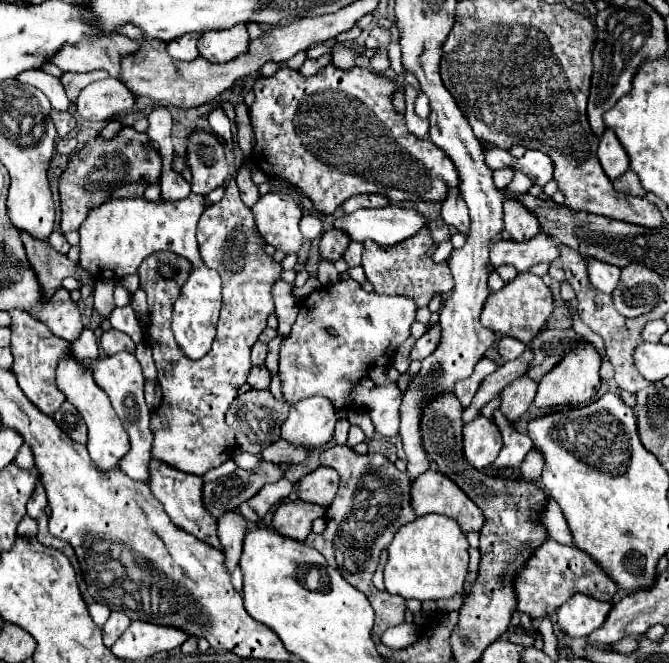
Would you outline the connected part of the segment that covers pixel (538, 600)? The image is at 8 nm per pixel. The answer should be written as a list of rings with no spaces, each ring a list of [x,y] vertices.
[[[546,541],[536,555],[524,567],[524,575],[516,579],[516,595],[518,595],[518,611],[530,615],[532,619],[542,619],[544,615],[554,613],[562,603],[566,603],[574,593],[584,593],[596,597],[600,601],[610,601],[616,593],[616,585],[584,555],[574,547],[560,545],[556,541]]]

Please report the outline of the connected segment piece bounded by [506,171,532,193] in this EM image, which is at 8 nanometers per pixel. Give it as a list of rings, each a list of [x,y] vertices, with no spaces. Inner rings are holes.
[[[516,171],[516,175],[514,175],[514,179],[512,179],[512,183],[506,187],[506,191],[528,191],[532,187],[532,181],[524,175],[524,173],[520,173],[520,171]]]

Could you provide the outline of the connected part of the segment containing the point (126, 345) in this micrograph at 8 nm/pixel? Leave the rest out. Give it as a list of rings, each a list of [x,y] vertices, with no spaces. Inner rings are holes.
[[[110,329],[110,331],[104,331],[102,337],[100,337],[100,345],[102,349],[106,351],[106,355],[116,355],[120,351],[128,351],[128,353],[134,353],[134,341],[122,333],[122,331],[116,331],[116,329]]]

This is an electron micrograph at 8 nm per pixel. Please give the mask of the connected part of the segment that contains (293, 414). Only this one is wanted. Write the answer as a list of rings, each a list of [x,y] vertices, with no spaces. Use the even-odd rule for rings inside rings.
[[[302,399],[290,405],[290,415],[282,425],[282,437],[296,445],[322,447],[332,441],[334,425],[336,411],[328,399]]]

